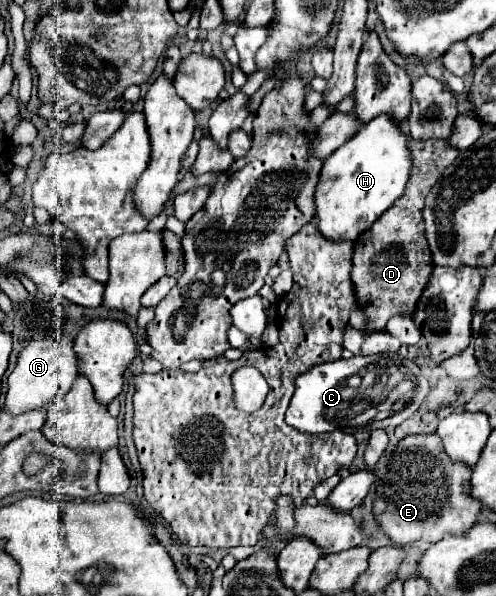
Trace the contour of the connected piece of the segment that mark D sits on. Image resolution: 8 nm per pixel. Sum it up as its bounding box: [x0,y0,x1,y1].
[350,136,458,332]

